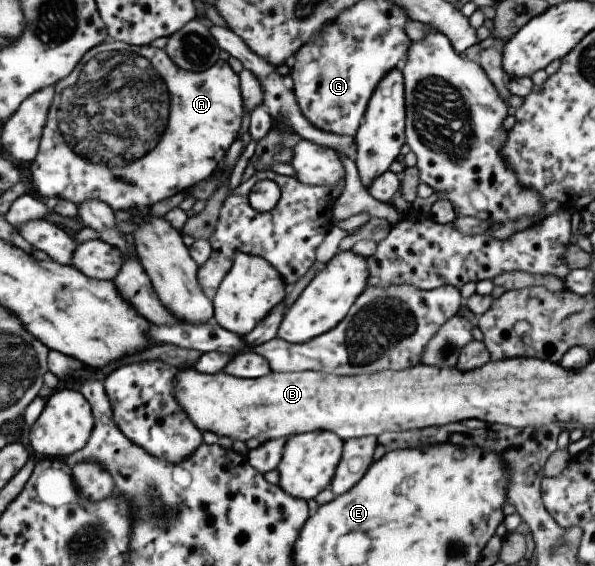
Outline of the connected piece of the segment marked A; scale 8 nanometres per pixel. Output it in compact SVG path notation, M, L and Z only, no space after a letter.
M107 38L105 42L88 50L69 76L53 85L55 96L47 115L47 124L43 129L39 143L39 152L31 163L30 176L34 185L34 194L42 199L57 199L73 202L76 207L89 201L99 201L106 204L112 211L130 211L132 209L148 210L162 200L176 194L188 192L196 184L211 177L218 163L225 157L231 145L239 138L243 117L243 101L240 91L239 74L236 74L226 61L218 60L211 68L203 72L191 72L179 68L160 50L151 45L142 47L128 45L121 41Z

